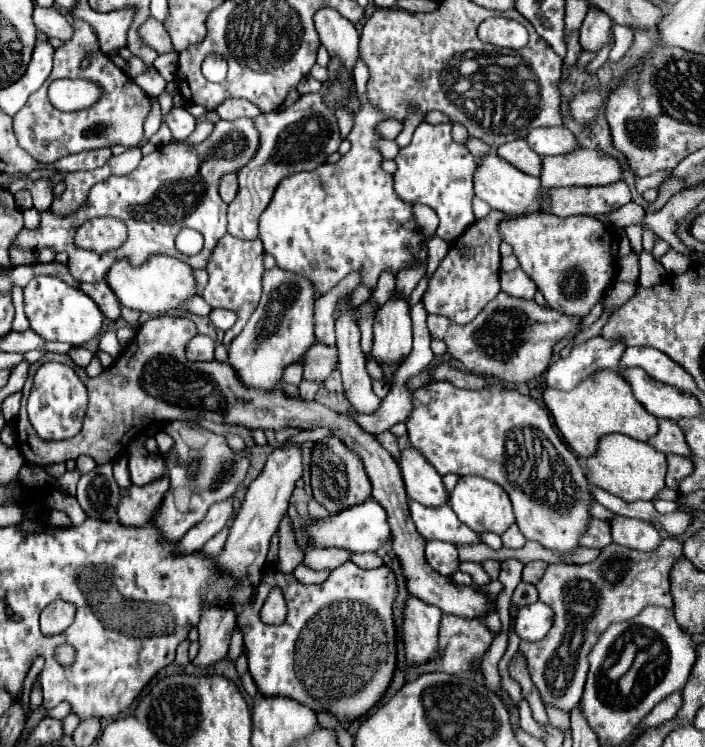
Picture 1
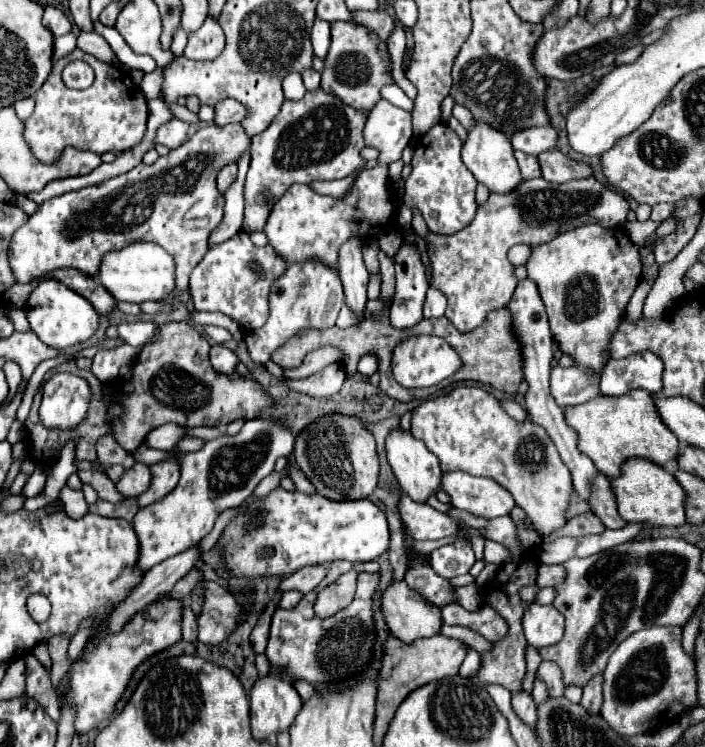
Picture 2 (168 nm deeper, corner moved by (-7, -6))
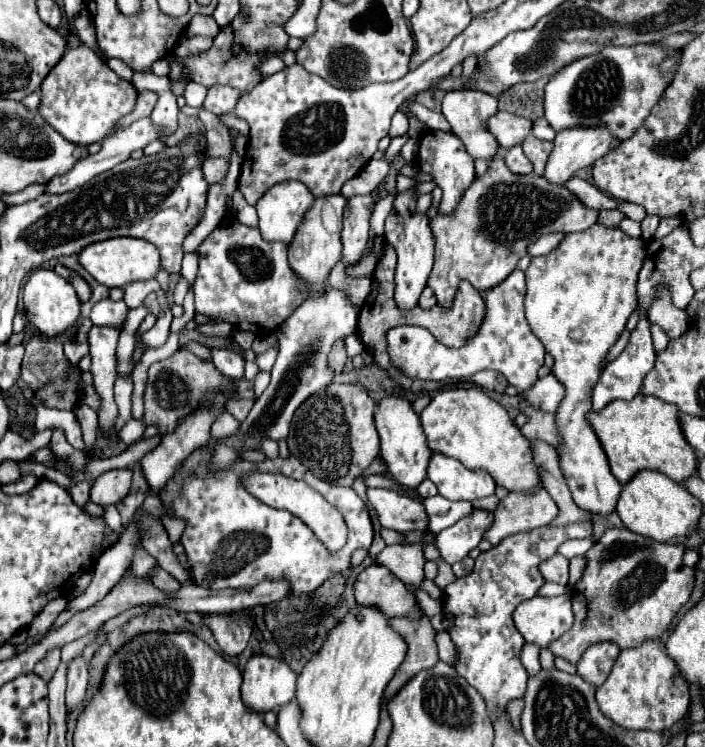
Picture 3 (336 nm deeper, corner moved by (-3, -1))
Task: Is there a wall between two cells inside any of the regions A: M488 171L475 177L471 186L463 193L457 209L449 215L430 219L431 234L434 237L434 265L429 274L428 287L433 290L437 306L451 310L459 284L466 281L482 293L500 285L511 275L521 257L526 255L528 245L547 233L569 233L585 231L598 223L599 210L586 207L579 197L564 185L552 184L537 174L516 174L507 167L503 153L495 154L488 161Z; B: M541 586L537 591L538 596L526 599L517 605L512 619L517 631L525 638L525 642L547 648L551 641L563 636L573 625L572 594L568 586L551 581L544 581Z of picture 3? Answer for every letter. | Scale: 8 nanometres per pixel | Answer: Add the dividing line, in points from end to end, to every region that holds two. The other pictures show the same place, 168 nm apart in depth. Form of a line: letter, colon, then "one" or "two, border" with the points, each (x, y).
A: one
B: two, border (568, 591), (555, 596), (538, 596)

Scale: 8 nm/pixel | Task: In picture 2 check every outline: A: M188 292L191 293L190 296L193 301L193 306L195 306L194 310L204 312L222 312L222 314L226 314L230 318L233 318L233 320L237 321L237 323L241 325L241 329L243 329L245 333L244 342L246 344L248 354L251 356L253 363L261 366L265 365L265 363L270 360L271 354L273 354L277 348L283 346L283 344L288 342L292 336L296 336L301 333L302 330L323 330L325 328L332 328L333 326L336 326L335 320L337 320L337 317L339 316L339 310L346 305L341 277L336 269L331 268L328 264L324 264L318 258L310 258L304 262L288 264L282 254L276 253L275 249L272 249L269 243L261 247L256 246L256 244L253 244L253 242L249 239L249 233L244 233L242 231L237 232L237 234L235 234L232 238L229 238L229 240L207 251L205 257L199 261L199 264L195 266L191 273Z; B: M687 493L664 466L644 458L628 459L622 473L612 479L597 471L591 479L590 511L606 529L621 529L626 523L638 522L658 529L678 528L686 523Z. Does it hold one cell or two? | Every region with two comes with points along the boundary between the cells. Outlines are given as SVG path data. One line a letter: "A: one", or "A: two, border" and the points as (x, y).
A: two, border (288, 264), (270, 286), (268, 297), (269, 315), (266, 322), (245, 334)
B: two, border (612, 479), (611, 487), (615, 496), (618, 514), (625, 523)

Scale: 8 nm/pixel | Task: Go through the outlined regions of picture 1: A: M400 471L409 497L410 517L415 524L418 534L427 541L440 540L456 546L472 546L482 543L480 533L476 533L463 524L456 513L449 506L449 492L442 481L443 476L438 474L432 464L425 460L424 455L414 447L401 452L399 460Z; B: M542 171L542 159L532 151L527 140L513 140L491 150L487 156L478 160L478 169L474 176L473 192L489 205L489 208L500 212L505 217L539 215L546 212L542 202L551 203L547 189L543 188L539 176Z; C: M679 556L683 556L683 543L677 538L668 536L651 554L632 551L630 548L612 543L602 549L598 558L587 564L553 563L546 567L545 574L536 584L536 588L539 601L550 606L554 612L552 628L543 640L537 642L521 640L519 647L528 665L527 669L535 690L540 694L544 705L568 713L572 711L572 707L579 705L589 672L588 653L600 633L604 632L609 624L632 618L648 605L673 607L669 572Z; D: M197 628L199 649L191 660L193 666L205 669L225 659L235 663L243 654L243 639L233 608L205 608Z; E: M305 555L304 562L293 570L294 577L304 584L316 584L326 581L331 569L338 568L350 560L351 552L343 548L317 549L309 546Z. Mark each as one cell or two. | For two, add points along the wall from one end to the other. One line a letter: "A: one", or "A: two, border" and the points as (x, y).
A: two, border (410, 500), (414, 499), (430, 507), (448, 504)
B: two, border (496, 150), (496, 153), (501, 158), (508, 161), (514, 167), (529, 175), (538, 177)
C: one
D: two, border (236, 626), (229, 639), (227, 658)
E: two, border (303, 564), (314, 569), (330, 569)

